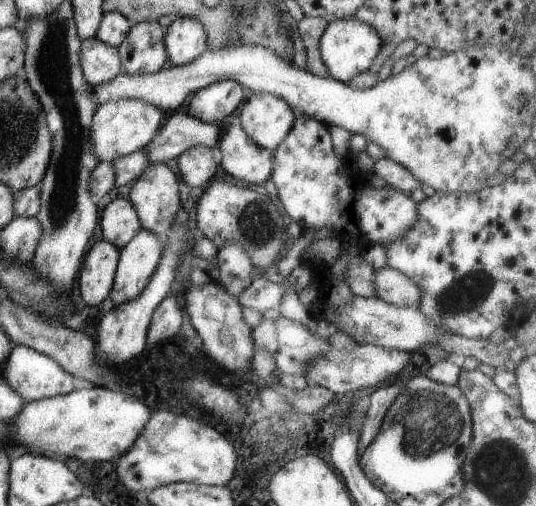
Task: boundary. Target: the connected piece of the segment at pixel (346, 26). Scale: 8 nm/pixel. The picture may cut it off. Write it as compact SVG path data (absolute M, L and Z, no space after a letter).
M351 16L347 19L333 20L325 26L318 41L318 50L329 77L347 84L355 74L368 71L382 44L381 38L368 23Z

